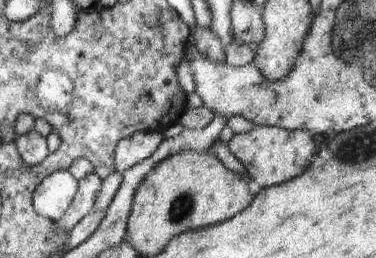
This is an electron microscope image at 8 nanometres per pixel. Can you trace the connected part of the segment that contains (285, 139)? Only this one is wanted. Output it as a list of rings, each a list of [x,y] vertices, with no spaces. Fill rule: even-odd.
[[[255,126],[247,133],[234,134],[227,145],[232,155],[246,168],[248,177],[260,188],[273,187],[298,177],[316,153],[313,137],[306,131],[287,131],[275,126]]]

